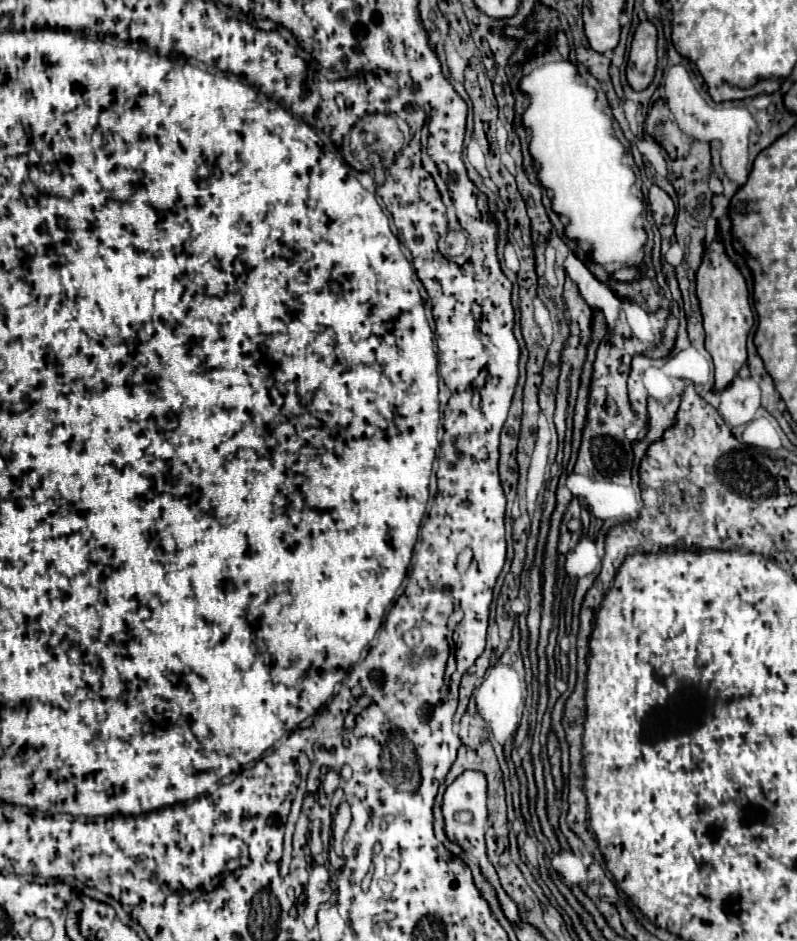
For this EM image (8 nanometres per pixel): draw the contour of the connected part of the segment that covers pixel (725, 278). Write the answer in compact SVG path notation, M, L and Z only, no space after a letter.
M714 240L708 244L704 252L704 260L698 268L698 300L700 312L704 318L706 330L706 350L710 352L714 366L716 366L716 388L724 390L730 380L738 374L738 368L746 362L746 340L748 332L754 324L754 314L750 308L750 294L746 286L746 278L742 276L740 268L734 260L728 258L722 240Z

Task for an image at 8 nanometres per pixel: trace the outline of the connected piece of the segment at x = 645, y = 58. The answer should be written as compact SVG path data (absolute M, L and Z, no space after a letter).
M650 20L640 22L640 26L634 32L632 50L630 50L630 70L626 68L626 78L634 90L644 90L656 72L656 40L658 30Z

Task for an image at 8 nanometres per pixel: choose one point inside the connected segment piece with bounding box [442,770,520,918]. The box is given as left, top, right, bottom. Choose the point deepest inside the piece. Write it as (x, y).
(465, 813)

